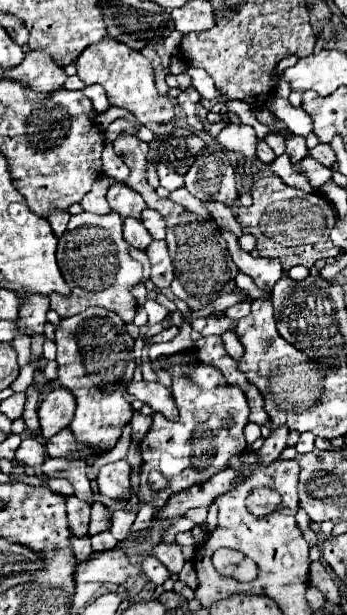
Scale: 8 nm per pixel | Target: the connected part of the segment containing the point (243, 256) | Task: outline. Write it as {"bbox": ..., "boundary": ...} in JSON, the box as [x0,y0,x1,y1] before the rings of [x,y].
{"bbox":[223,232,283,292],"boundary":[[[223,232],[223,238],[227,240],[227,246],[229,246],[229,252],[231,252],[231,258],[235,260],[237,268],[251,276],[253,282],[265,290],[265,292],[271,292],[275,282],[283,276],[283,270],[281,270],[281,264],[277,258],[253,258],[249,252],[243,252],[235,240],[233,234],[229,232]]]}

